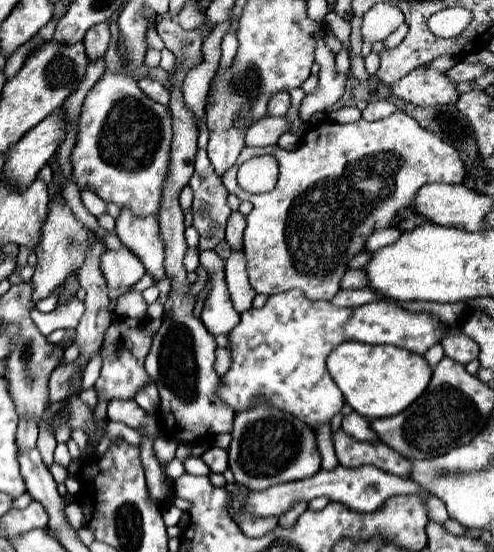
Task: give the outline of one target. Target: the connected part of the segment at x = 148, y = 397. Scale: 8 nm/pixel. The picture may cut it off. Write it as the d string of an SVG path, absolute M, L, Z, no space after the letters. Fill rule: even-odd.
M147 383L145 389L139 389L139 393L135 395L135 401L139 403L139 407L143 407L147 413L157 413L159 407L159 393L155 383Z

